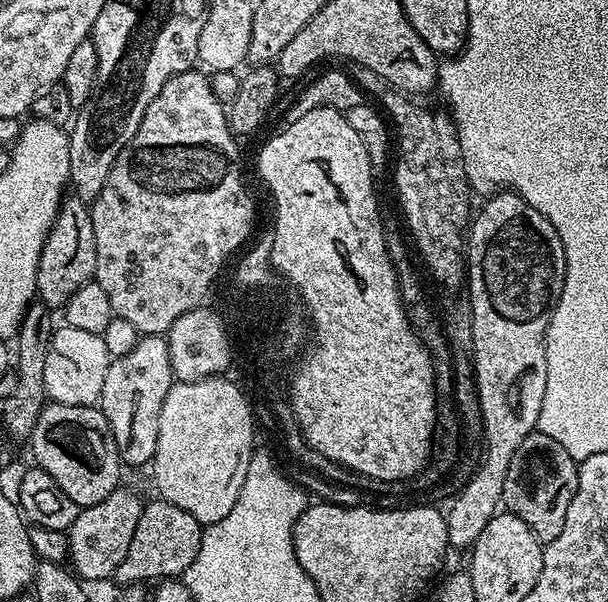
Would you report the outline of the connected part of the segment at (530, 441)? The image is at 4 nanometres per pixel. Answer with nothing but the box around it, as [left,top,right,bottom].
[503,431,579,543]

